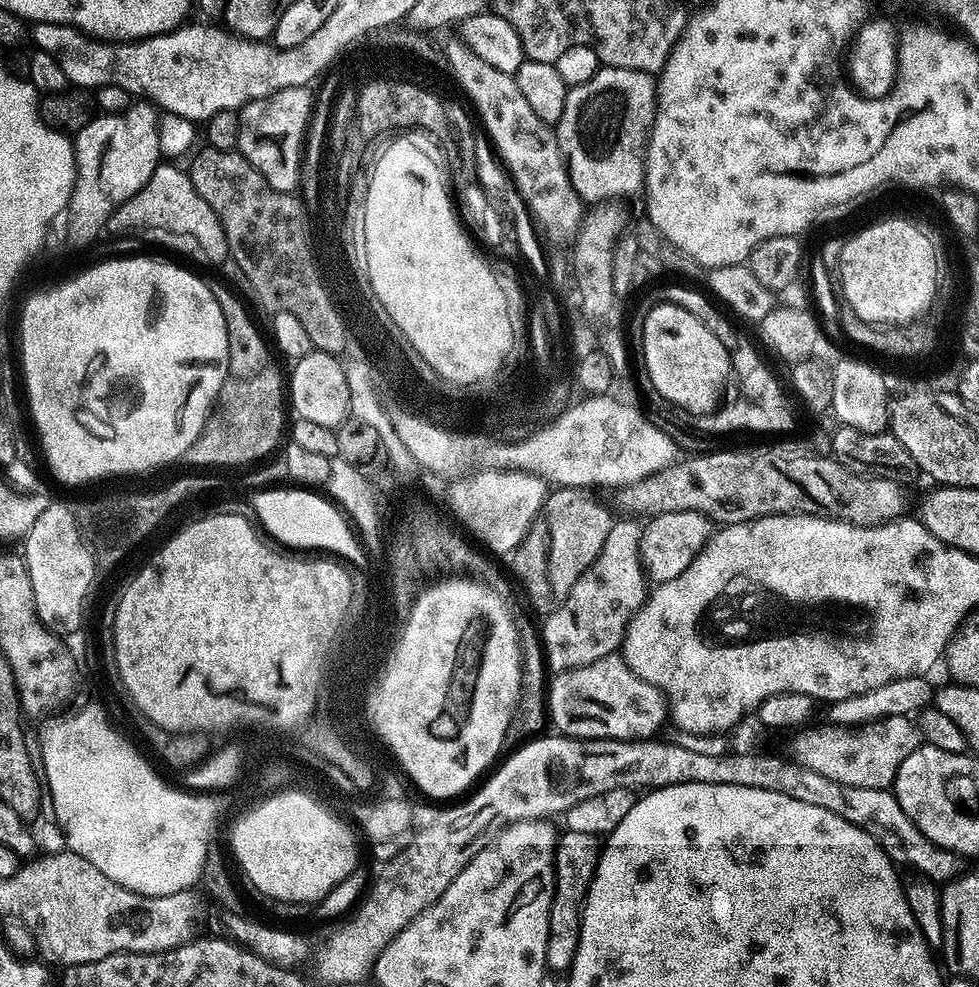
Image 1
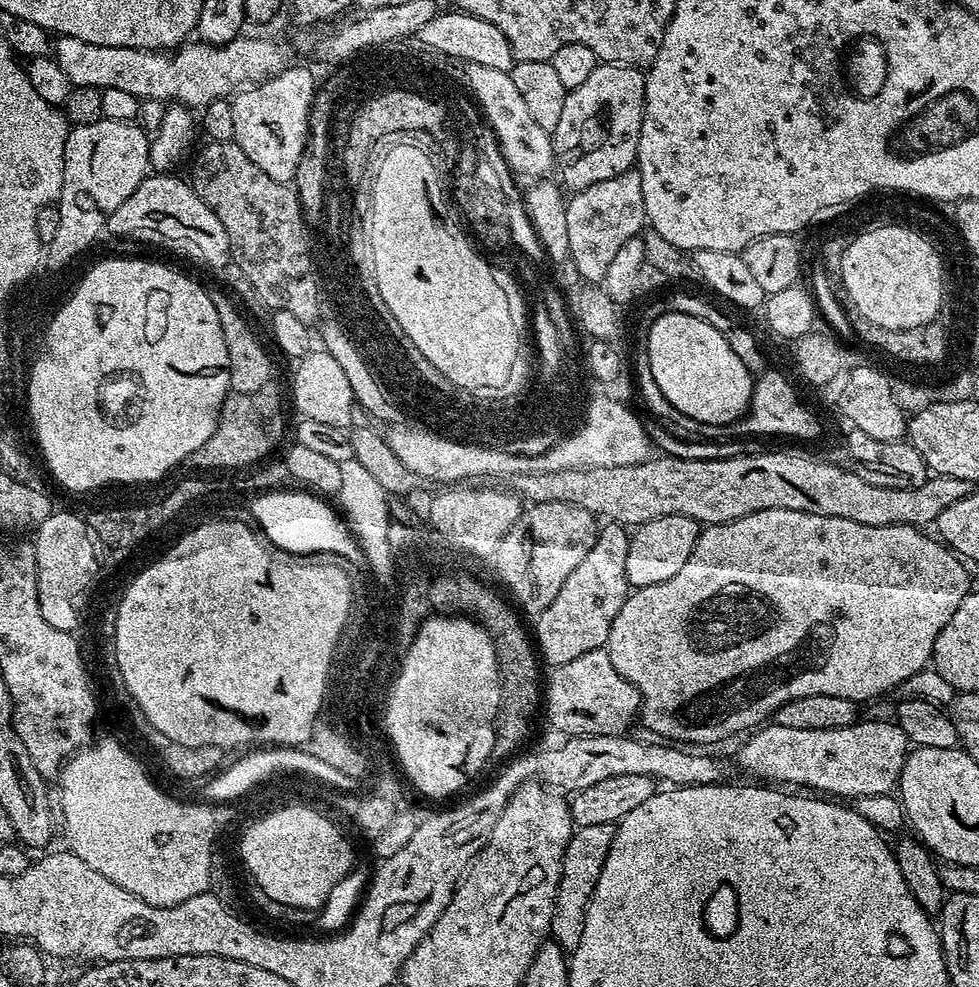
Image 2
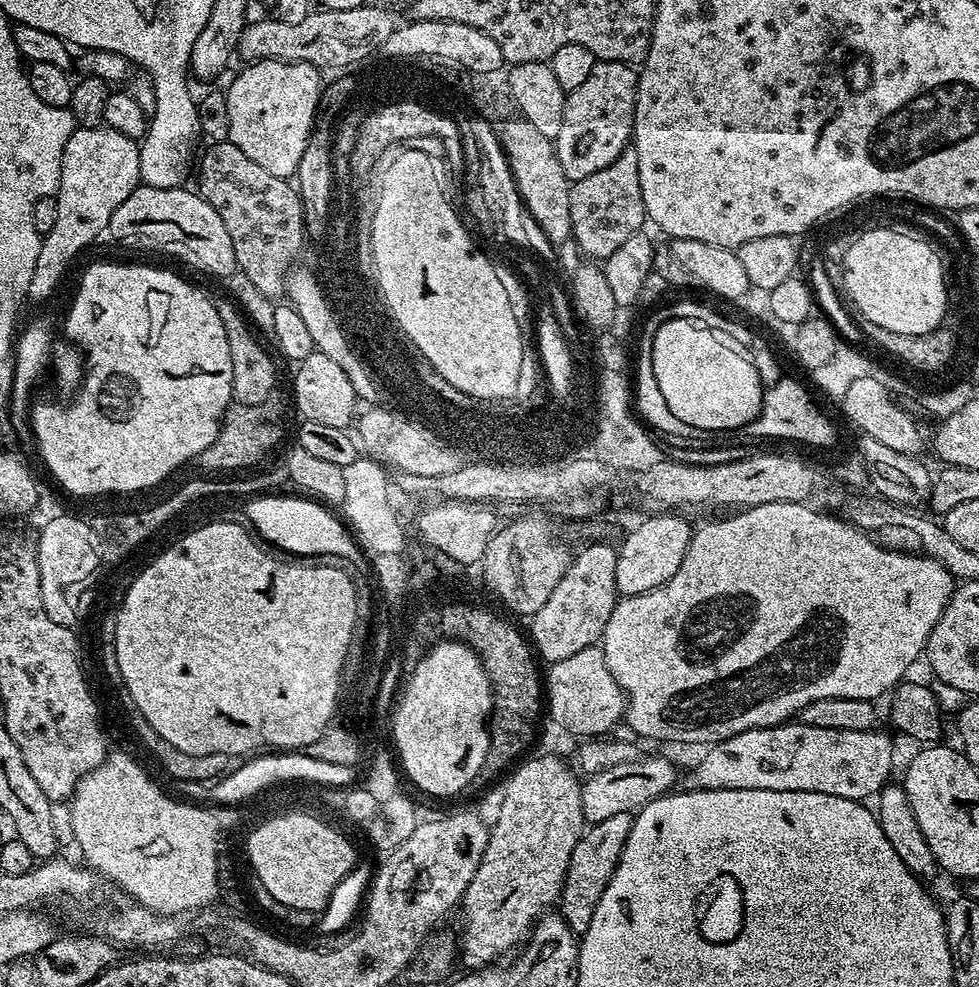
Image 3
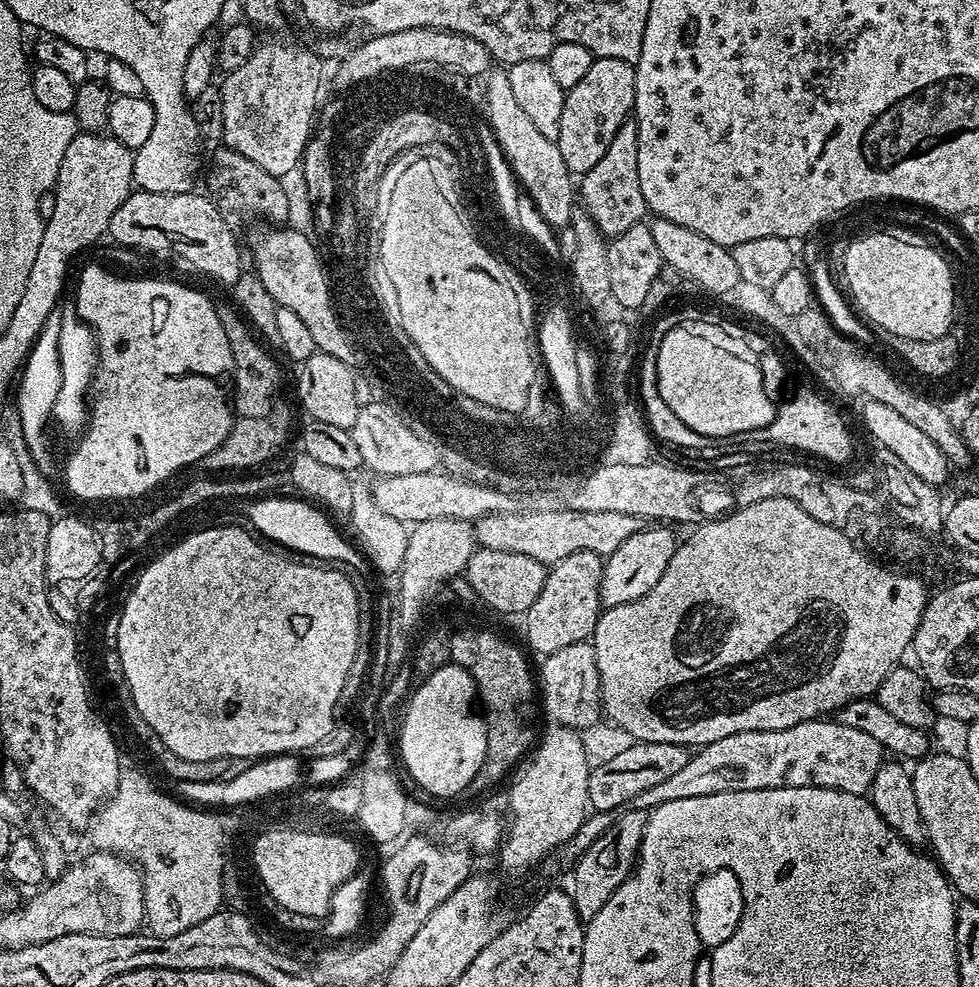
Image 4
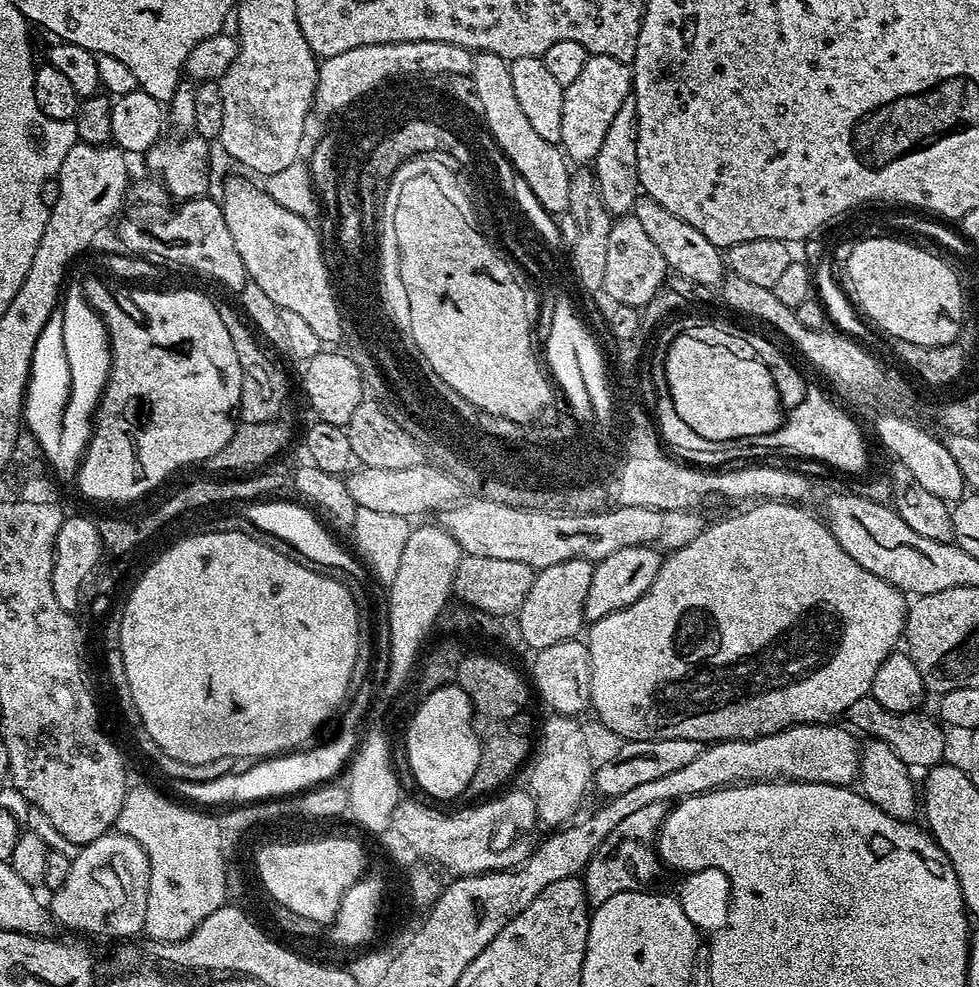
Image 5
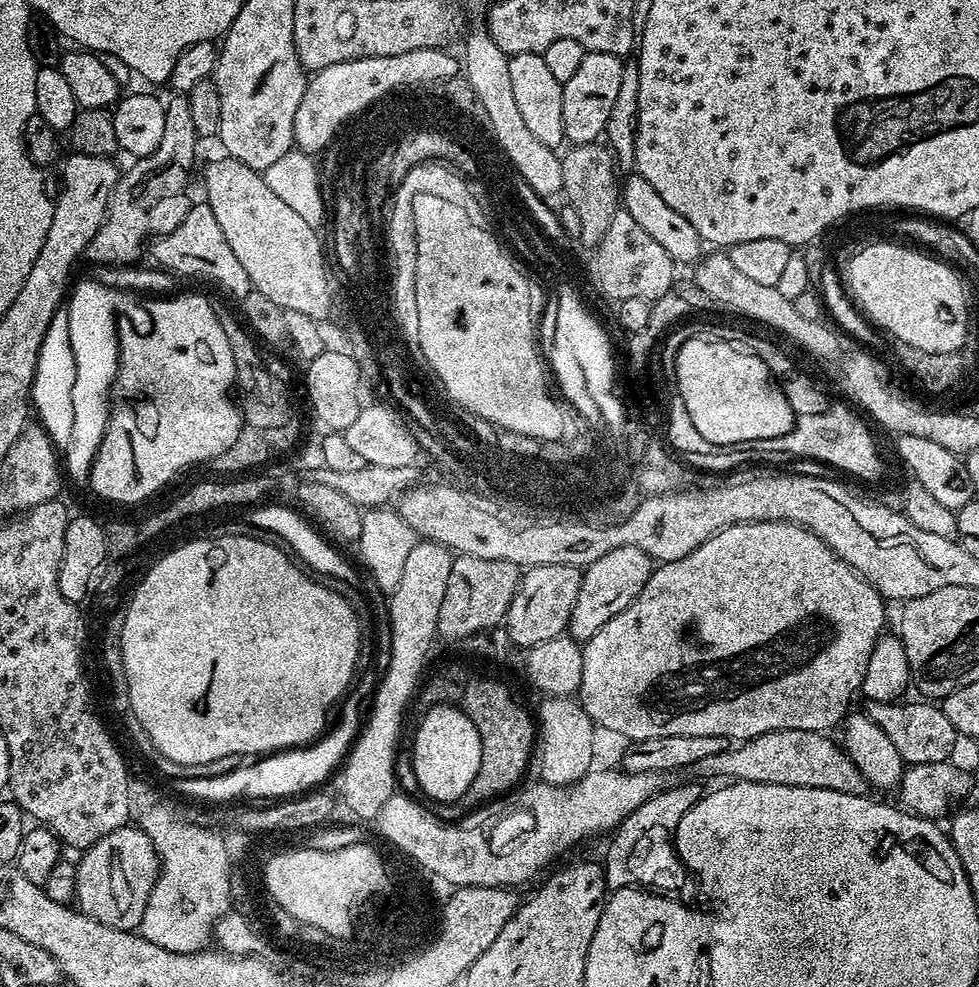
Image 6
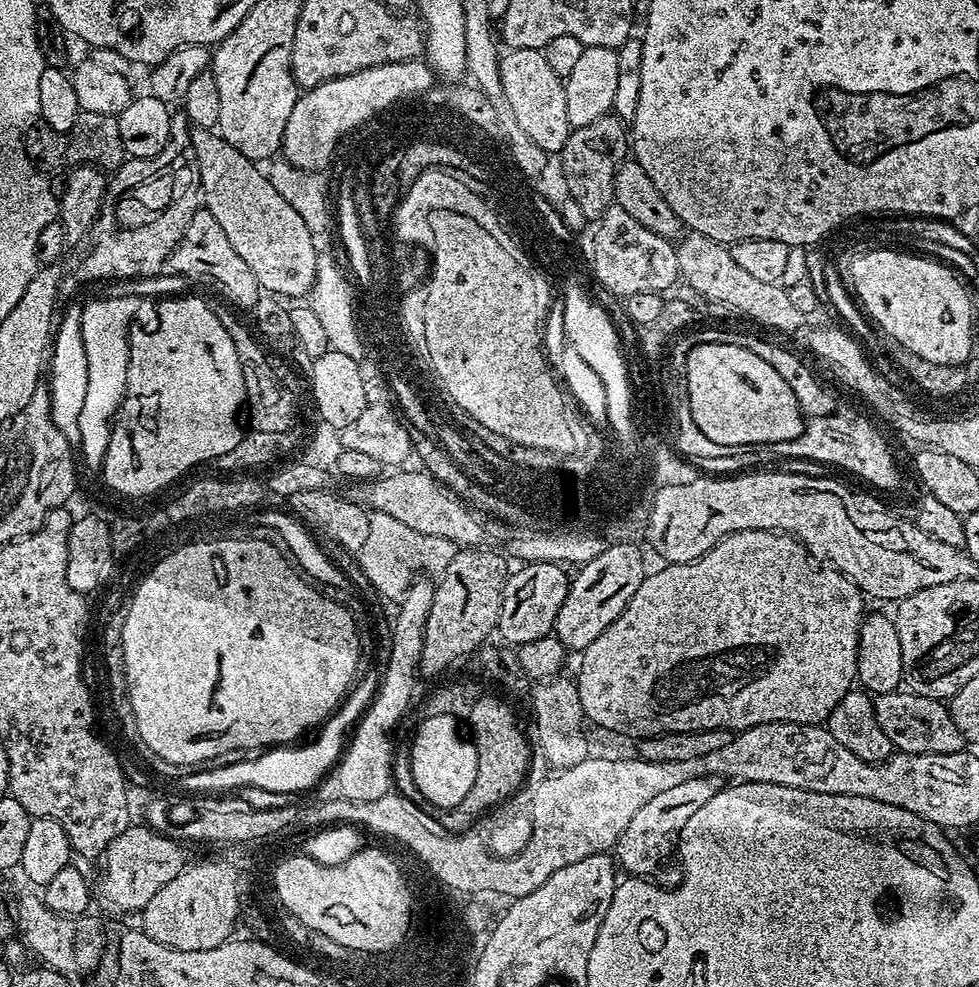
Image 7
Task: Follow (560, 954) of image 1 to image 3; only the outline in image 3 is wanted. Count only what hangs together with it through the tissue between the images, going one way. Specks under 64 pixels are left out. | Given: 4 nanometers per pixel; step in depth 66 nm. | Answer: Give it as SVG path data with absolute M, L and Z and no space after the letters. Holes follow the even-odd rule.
M631 812L614 814L614 818L606 818L602 822L591 825L574 846L558 901L559 914L572 932L583 934L588 929L590 918L594 918L594 910L614 874L624 843L632 829L633 819Z

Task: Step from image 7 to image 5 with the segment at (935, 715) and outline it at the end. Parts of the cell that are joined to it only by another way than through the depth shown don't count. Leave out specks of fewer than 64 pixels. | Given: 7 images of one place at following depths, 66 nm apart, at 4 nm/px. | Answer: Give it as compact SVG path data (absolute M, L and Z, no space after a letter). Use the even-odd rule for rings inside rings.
M869 694L858 698L858 702L848 708L846 720L849 720L847 723L857 733L872 732L868 734L886 742L886 746L890 746L890 750L894 750L894 754L898 754L898 758L902 758L902 762L906 762L909 768L927 770L945 759L944 747L948 744L944 737L945 725L935 715L932 716L927 716L924 710L888 712Z

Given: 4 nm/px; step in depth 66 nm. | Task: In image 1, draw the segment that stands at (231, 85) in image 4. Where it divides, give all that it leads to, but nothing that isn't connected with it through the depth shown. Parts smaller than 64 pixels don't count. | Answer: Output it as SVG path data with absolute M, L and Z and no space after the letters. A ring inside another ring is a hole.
M307 87L287 88L261 100L252 100L239 109L238 151L279 192L295 193L301 183L302 149L305 147L314 96Z

